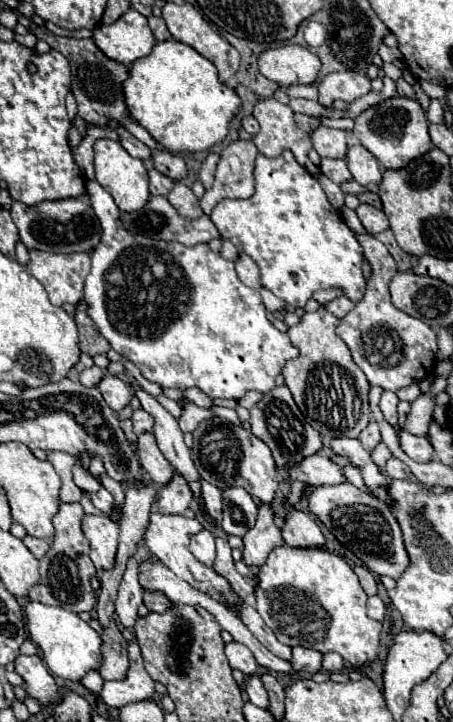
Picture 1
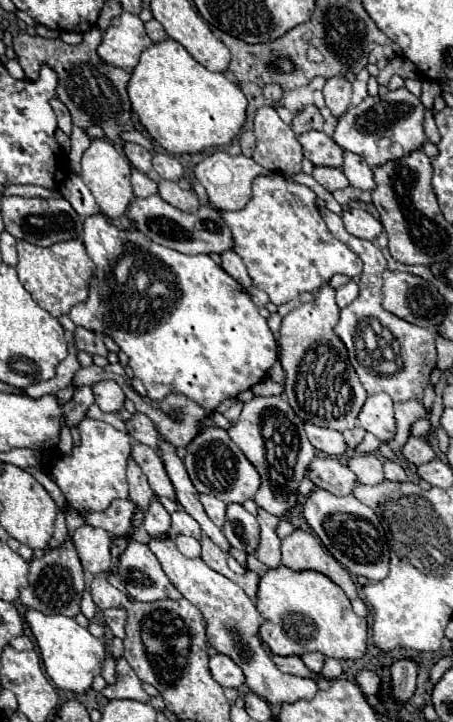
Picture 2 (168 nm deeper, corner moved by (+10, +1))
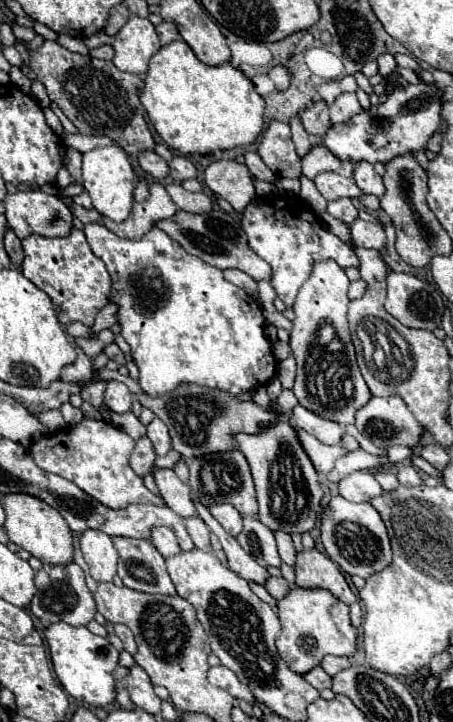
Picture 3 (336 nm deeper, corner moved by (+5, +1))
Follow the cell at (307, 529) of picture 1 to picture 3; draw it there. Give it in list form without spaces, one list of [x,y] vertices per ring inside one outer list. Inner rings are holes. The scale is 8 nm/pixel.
[[[302,550],[296,560],[296,586],[298,588],[322,588],[344,604],[358,602],[350,590],[340,568],[320,550]]]

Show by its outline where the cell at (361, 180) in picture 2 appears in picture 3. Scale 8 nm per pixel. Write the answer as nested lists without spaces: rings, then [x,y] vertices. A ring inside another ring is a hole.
[[[356,162],[354,164],[354,180],[364,194],[372,194],[378,198],[384,194],[382,176],[376,174],[376,170],[370,162]]]

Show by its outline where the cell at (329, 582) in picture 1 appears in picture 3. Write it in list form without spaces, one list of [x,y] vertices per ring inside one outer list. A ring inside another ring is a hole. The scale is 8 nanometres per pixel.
[[[292,588],[286,598],[278,600],[278,618],[282,622],[282,634],[276,640],[276,648],[288,668],[300,676],[320,666],[326,654],[352,656],[356,652],[358,630],[350,624],[348,606],[326,594],[326,590]]]

